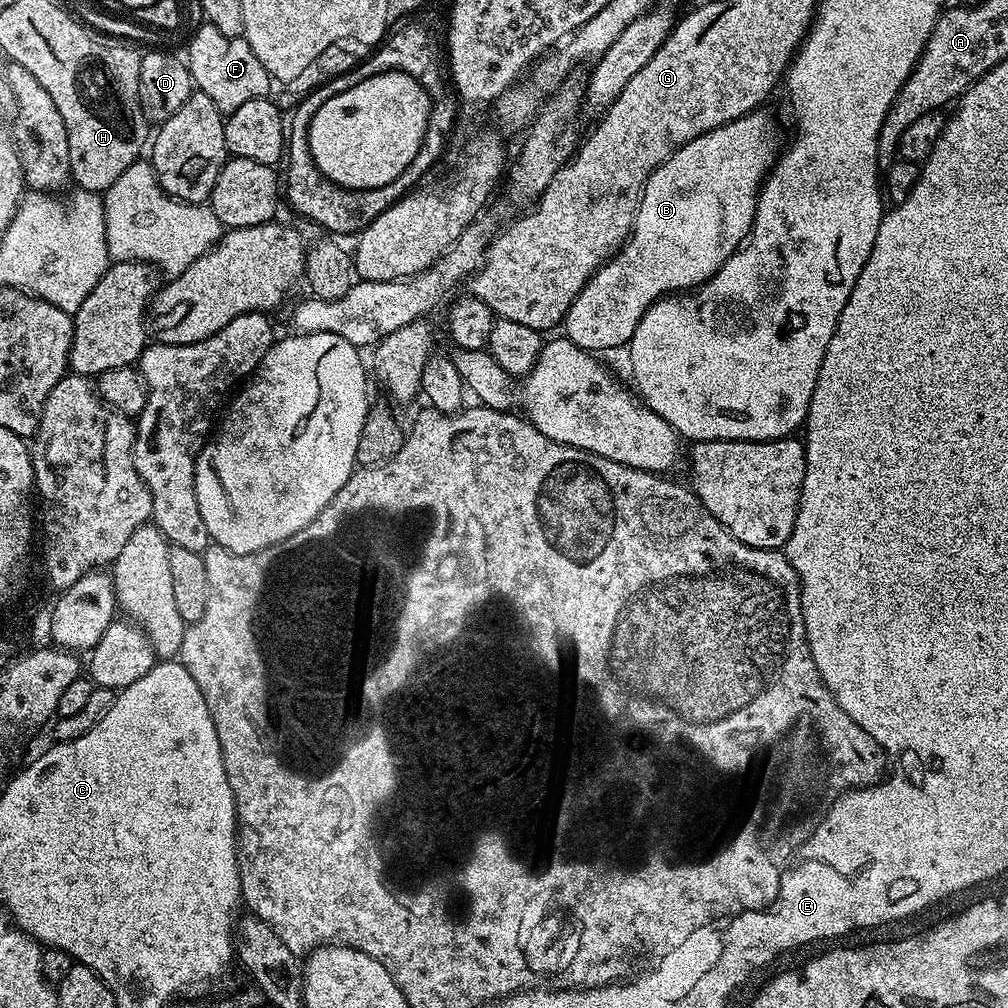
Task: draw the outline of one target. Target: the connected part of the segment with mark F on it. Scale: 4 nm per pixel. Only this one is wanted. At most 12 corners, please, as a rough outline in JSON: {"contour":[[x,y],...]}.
{"contour":[[192,34],[193,85],[220,113],[274,88],[243,36]]}

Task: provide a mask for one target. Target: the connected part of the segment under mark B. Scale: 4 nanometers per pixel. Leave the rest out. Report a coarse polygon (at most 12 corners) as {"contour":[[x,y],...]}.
{"contour":[[757,110],[644,184],[626,243],[564,315],[593,354],[707,284],[777,159]]}

